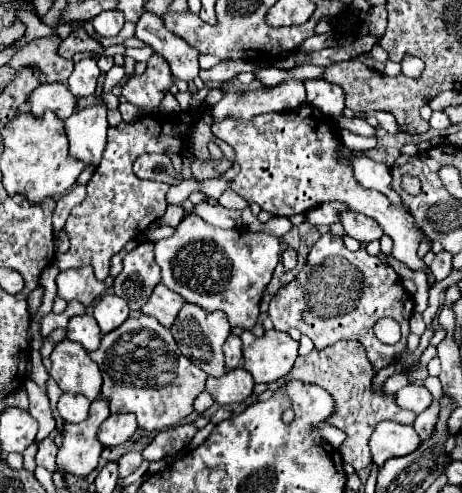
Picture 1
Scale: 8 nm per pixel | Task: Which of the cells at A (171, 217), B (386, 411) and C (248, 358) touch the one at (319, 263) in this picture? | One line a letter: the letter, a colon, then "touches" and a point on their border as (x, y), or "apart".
A: apart
B: touches (357, 341)
C: touches (280, 330)

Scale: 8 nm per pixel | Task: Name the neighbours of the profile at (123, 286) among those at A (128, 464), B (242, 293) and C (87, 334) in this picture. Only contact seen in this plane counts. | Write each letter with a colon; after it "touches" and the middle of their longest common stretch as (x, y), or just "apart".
A: apart
B: touches (157, 263)
C: apart

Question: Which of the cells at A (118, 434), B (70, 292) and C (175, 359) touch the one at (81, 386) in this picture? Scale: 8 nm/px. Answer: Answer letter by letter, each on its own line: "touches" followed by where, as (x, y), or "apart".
A: apart
B: apart
C: touches (99, 371)

